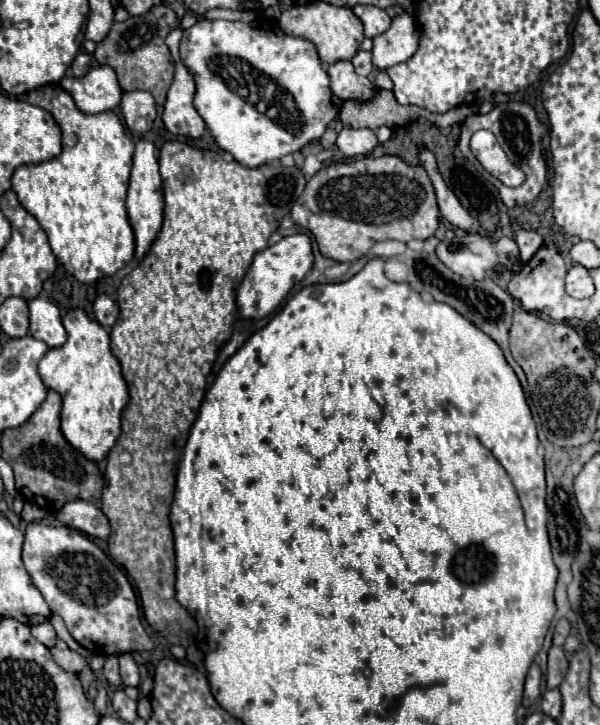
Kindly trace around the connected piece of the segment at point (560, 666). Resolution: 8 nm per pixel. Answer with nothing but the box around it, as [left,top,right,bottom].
[547,647,567,689]

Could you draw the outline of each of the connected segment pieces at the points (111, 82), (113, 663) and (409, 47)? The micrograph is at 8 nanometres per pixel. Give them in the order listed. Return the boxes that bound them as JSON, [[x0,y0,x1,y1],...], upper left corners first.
[[61,65,121,113],[103,655,123,687],[373,13,419,69]]

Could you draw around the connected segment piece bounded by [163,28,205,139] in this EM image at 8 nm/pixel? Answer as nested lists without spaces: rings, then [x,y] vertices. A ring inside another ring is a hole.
[[[176,28],[165,40],[174,60],[175,73],[163,107],[163,123],[173,135],[185,135],[197,139],[205,131],[205,121],[199,117],[199,113],[193,107],[195,81],[191,73],[185,69],[185,65],[181,63],[178,53],[182,36],[183,30]]]

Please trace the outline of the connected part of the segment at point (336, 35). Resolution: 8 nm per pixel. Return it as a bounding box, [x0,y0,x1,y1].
[279,1,365,65]

